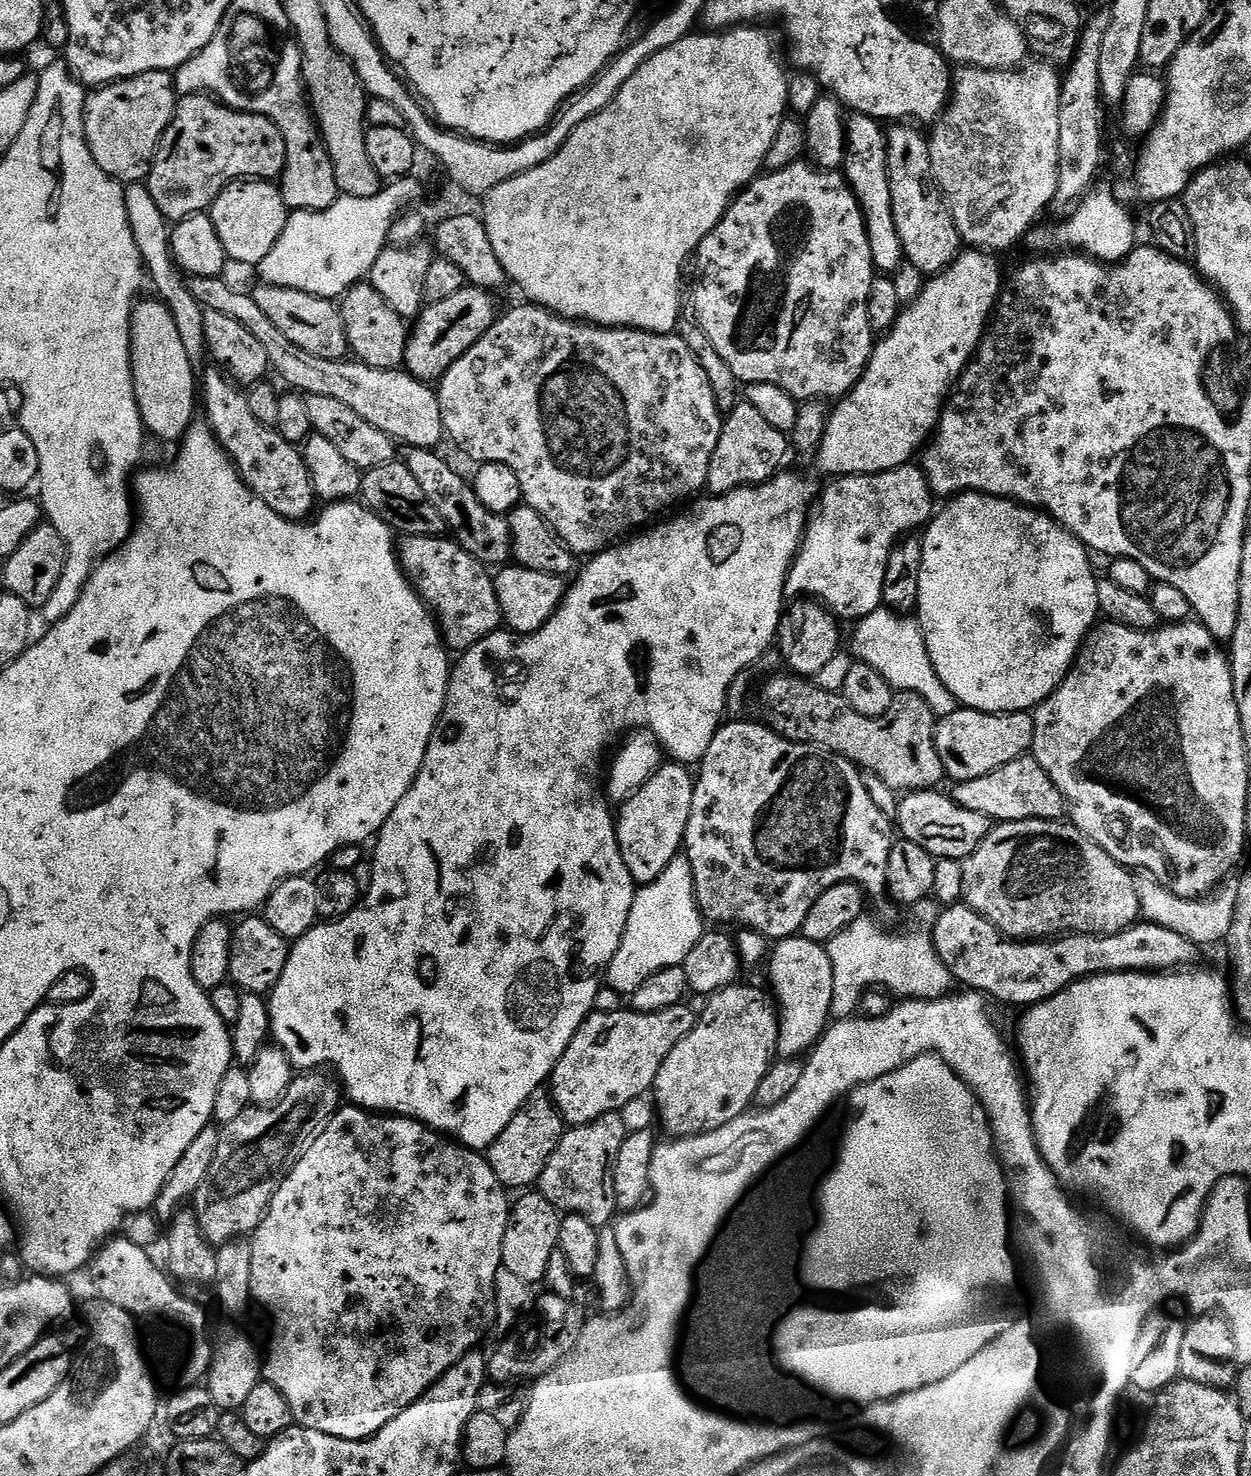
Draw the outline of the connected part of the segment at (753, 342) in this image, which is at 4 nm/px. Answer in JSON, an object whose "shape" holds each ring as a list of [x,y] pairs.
{"shape":[[[797,162],[777,172],[765,171],[729,204],[718,226],[714,226],[711,234],[700,243],[695,260],[700,267],[700,281],[696,284],[694,319],[706,334],[706,338],[714,342],[714,350],[718,350],[722,362],[730,366],[730,370],[741,385],[773,384],[786,390],[791,396],[795,396],[797,401],[803,402],[829,398],[828,396],[843,398],[862,378],[874,347],[874,333],[870,326],[868,303],[872,281],[876,279],[878,273],[872,264],[870,238],[866,234],[866,222],[860,203],[853,194],[843,171],[825,172],[811,162]]]}

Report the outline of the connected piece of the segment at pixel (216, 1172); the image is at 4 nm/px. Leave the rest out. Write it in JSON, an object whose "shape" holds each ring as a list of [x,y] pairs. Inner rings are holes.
{"shape":[[[312,1070],[307,1074],[297,1075],[279,1102],[264,1107],[249,1106],[234,1121],[223,1125],[218,1142],[218,1154],[214,1154],[210,1174],[206,1174],[194,1197],[196,1220],[209,1244],[229,1244],[232,1240],[247,1237],[256,1231],[257,1226],[263,1222],[264,1215],[268,1213],[270,1202],[280,1189],[281,1182],[288,1177],[290,1170],[302,1158],[302,1154],[306,1154],[306,1150],[314,1146],[322,1130],[326,1130],[326,1126],[334,1118],[334,1114],[340,1111],[341,1085],[331,1075],[328,1077],[323,1076],[324,1074],[323,1071]]]}

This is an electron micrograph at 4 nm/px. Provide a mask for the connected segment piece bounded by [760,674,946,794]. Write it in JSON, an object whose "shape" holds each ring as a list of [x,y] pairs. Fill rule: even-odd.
{"shape":[[[795,674],[788,676],[772,676],[764,688],[760,700],[764,703],[764,716],[769,728],[787,740],[799,744],[814,744],[817,748],[829,748],[839,756],[845,756],[865,773],[882,778],[884,782],[898,794],[923,792],[937,787],[946,773],[942,766],[942,758],[936,749],[936,725],[938,718],[932,713],[932,707],[913,692],[896,692],[892,697],[892,705],[886,714],[881,716],[863,716],[858,714],[846,702],[839,692],[826,690],[819,683]]]}

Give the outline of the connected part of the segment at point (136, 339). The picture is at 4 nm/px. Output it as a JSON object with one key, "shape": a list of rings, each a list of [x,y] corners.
{"shape":[[[141,299],[132,309],[130,358],[134,394],[145,429],[160,440],[179,442],[194,423],[192,415],[198,412],[198,372],[186,358],[186,346],[182,346],[174,314],[170,314],[163,300],[151,299]]]}

